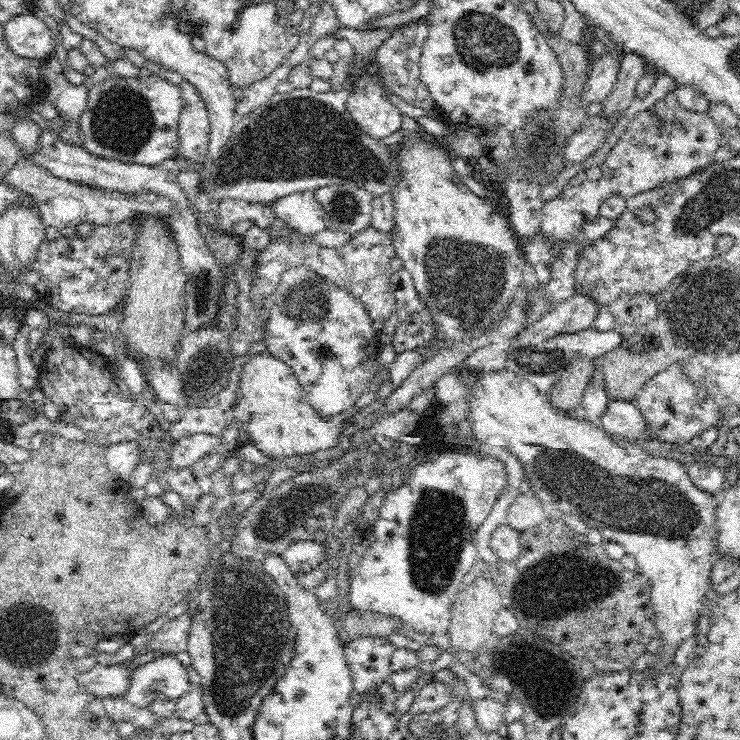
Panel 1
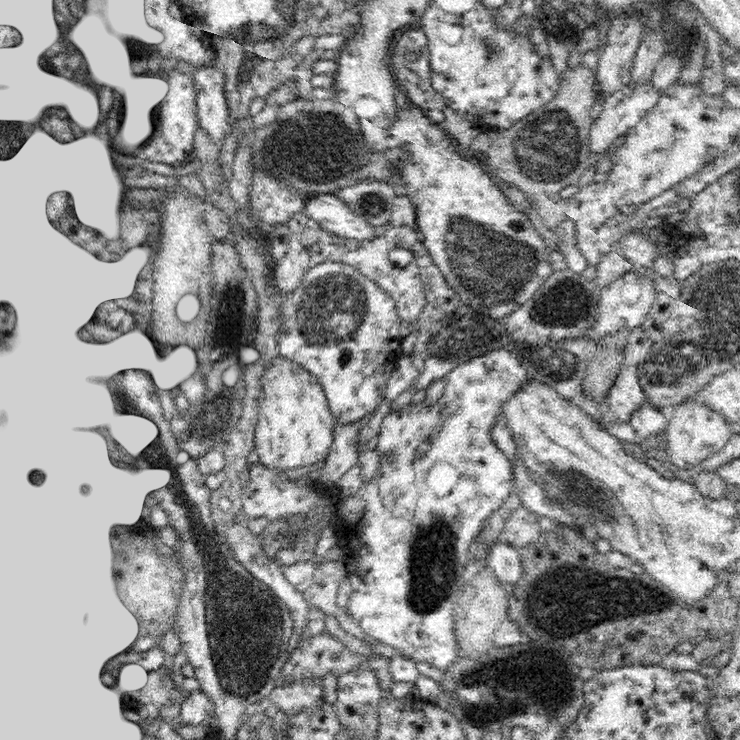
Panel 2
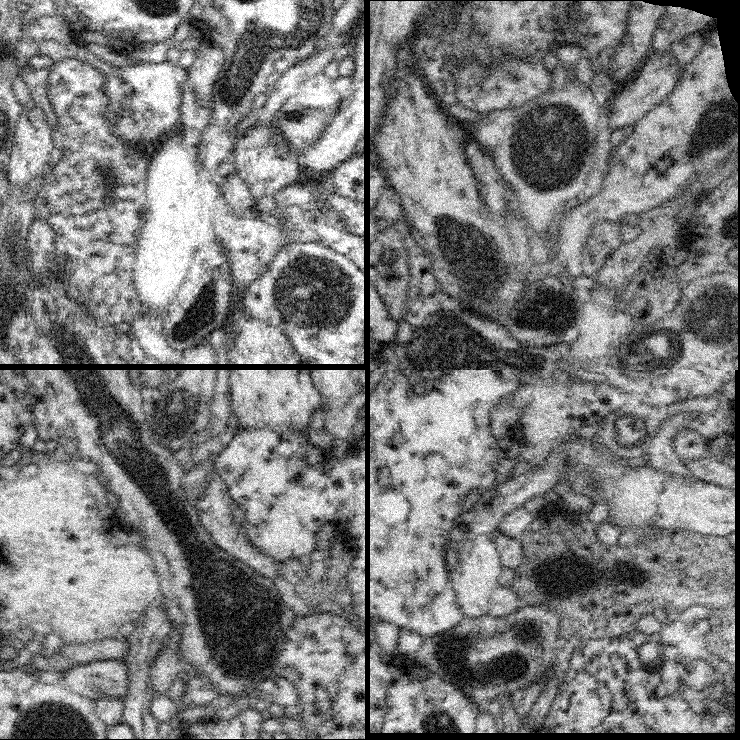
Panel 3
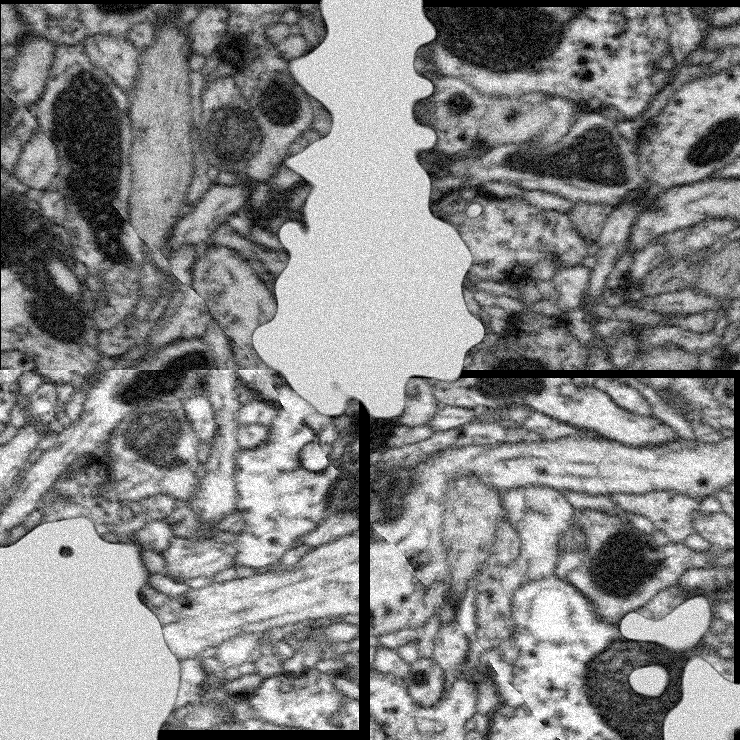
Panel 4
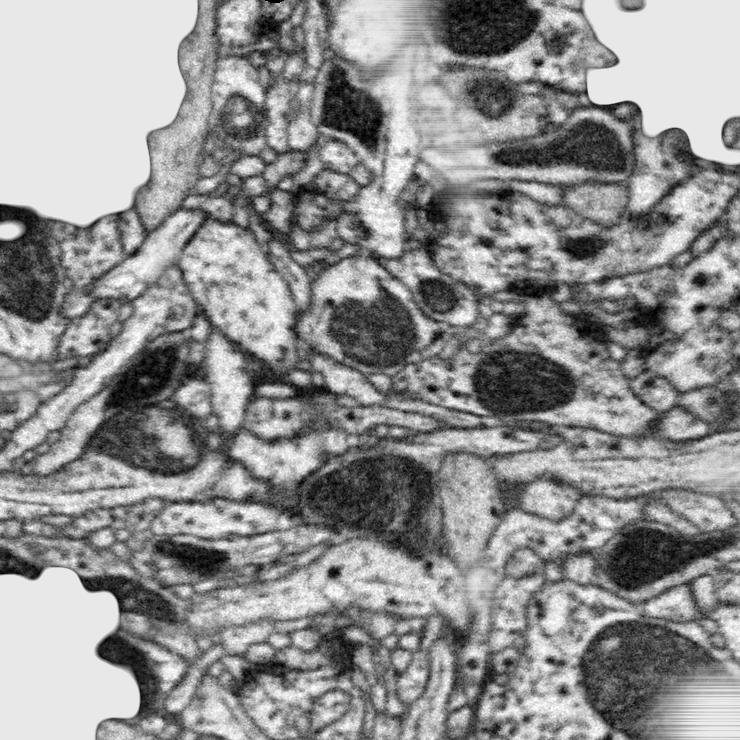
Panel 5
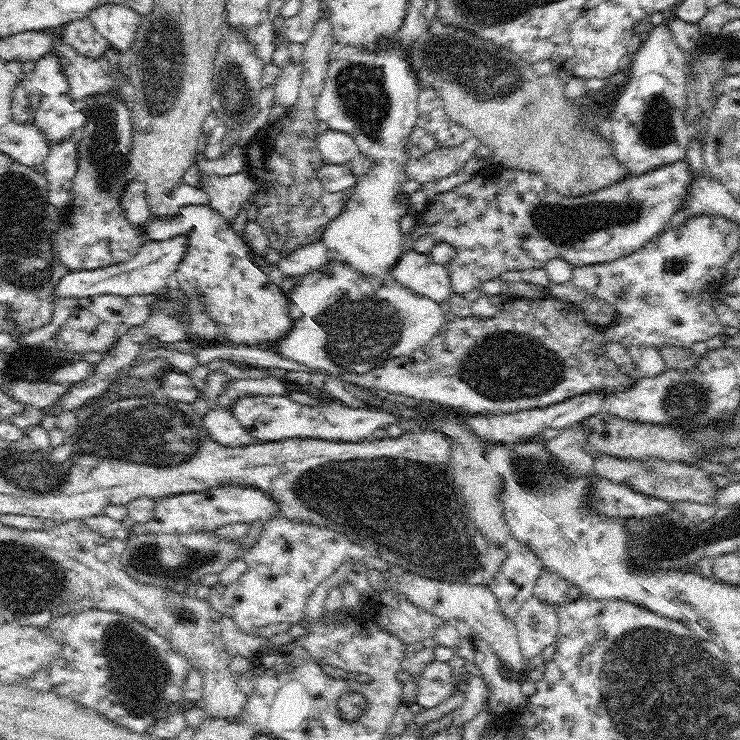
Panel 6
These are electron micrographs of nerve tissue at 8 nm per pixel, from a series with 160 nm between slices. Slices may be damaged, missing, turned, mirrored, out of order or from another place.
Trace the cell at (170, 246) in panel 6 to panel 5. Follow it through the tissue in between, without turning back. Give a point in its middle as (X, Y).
(129, 279)

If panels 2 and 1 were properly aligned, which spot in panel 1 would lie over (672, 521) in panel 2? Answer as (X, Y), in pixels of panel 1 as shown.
(666, 505)

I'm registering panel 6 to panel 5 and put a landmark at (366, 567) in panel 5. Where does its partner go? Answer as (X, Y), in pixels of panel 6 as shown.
(382, 575)

